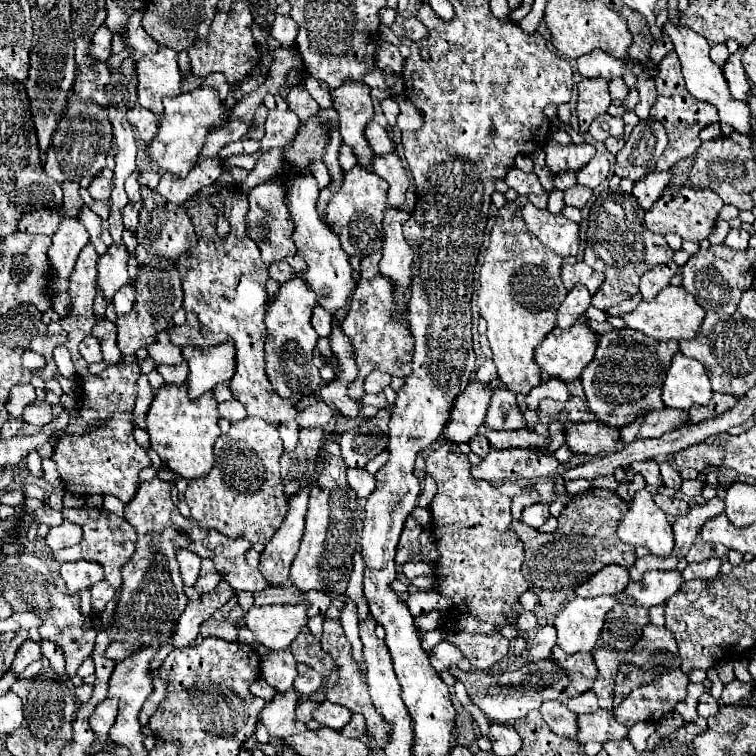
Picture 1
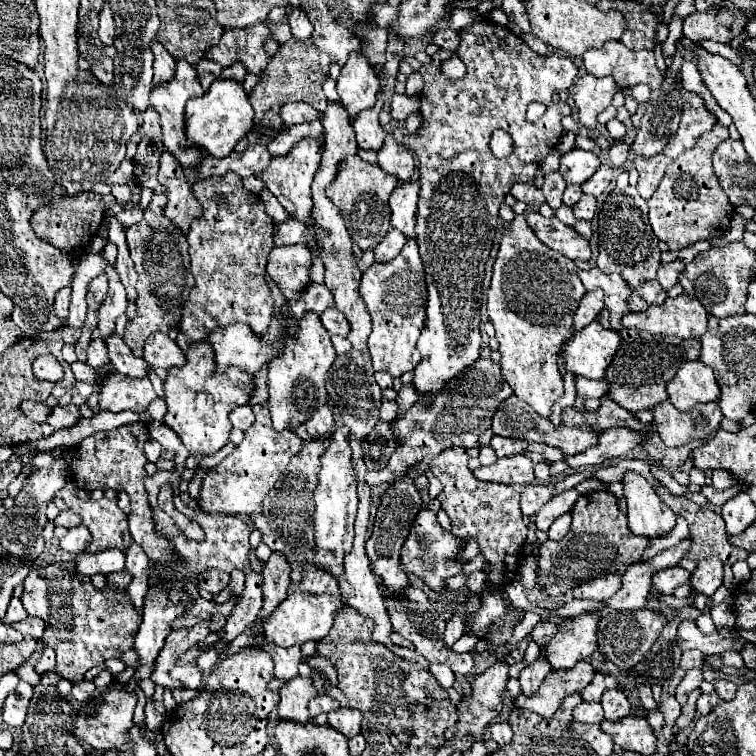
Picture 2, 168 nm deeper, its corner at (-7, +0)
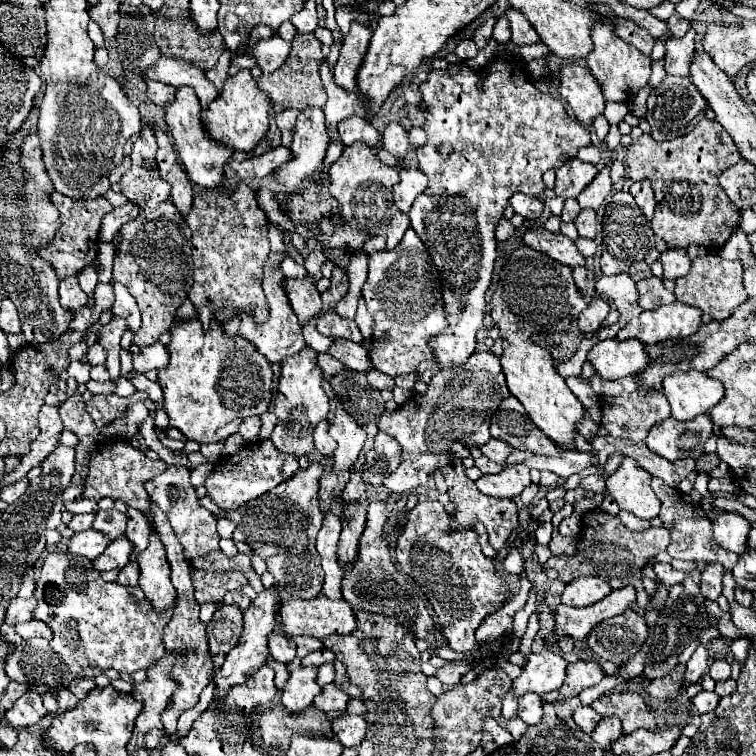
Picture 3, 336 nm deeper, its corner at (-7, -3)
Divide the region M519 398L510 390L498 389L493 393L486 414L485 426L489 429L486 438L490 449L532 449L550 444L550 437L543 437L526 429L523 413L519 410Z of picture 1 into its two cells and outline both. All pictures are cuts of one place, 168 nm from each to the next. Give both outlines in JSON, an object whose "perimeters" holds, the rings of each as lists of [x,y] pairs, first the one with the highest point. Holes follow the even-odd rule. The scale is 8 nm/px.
{"perimeters":[[[[495,390],[486,414],[485,426],[496,431],[526,429],[518,402],[518,396],[510,390]]],[[[488,430],[486,438],[490,444],[490,449],[506,450],[513,448],[532,449],[537,446],[545,447],[550,444],[550,437],[543,437],[533,430]]]]}

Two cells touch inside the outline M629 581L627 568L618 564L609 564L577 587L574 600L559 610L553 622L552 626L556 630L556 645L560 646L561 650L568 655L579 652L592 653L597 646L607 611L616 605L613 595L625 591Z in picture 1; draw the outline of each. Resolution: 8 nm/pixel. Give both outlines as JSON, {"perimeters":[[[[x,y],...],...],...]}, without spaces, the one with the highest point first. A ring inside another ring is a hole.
{"perimeters":[[[[609,564],[588,578],[587,582],[577,587],[575,594],[585,599],[598,598],[603,595],[613,596],[625,591],[629,581],[627,568],[618,564]]],[[[612,595],[587,599],[576,596],[556,614],[552,625],[556,630],[556,645],[568,655],[592,653],[597,646],[607,611],[615,605]]]]}

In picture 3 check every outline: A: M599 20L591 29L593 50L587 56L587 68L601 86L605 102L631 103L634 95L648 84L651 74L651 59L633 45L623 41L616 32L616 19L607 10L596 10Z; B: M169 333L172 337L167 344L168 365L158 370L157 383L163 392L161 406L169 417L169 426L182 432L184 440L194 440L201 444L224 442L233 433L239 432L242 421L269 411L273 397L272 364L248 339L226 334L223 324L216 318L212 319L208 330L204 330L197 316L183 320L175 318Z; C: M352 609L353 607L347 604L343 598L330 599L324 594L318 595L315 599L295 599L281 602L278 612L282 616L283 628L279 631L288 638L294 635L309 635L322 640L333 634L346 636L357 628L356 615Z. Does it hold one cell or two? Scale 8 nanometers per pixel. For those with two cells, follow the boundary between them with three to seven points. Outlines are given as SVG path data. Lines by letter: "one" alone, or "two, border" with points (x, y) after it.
A: one
B: one
C: one

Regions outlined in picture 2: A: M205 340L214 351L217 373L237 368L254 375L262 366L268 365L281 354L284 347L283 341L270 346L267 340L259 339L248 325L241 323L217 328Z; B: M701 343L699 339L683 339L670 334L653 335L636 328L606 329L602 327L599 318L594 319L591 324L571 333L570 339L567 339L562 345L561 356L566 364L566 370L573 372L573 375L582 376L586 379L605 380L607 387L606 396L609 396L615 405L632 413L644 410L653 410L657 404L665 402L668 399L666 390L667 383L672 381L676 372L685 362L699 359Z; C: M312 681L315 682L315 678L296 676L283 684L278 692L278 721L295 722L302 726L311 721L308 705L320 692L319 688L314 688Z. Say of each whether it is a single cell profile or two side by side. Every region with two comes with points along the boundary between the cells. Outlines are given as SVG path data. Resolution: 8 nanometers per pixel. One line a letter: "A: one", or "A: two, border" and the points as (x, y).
A: one
B: two, border (617, 331), (620, 340), (605, 368), (603, 379)
C: one

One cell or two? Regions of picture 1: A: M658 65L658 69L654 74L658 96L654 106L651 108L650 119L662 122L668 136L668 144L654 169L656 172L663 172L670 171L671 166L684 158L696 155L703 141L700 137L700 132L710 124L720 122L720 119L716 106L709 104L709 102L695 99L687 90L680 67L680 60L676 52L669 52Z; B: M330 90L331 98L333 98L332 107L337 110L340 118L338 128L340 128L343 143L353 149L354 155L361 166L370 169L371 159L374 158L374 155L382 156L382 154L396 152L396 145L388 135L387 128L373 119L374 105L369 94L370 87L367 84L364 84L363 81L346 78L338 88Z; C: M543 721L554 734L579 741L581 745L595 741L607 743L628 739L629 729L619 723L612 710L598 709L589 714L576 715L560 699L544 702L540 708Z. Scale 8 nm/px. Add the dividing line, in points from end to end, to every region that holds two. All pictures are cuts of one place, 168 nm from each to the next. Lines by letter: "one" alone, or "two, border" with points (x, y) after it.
A: one
B: two, border (372, 119), (364, 126), (363, 133), (374, 154)
C: two, border (577, 715), (575, 718), (577, 722), (575, 737), (578, 740)

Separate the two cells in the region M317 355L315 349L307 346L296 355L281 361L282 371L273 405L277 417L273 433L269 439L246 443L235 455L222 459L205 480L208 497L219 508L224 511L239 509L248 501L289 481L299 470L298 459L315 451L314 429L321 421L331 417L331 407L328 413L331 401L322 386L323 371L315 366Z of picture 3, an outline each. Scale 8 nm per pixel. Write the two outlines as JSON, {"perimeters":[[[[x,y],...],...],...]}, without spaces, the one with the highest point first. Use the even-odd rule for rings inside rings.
{"perimeters":[[[[307,346],[296,355],[281,361],[282,371],[273,405],[277,424],[269,440],[278,452],[285,453],[287,456],[300,458],[313,453],[315,451],[314,429],[321,421],[331,417],[331,407],[328,413],[328,404],[331,405],[331,401],[322,386],[323,371],[315,366],[317,355],[315,349]]],[[[269,439],[246,443],[235,455],[222,459],[215,465],[204,483],[207,495],[224,511],[239,509],[248,501],[261,497],[284,481],[289,481],[299,470],[298,459],[278,452]]]]}

